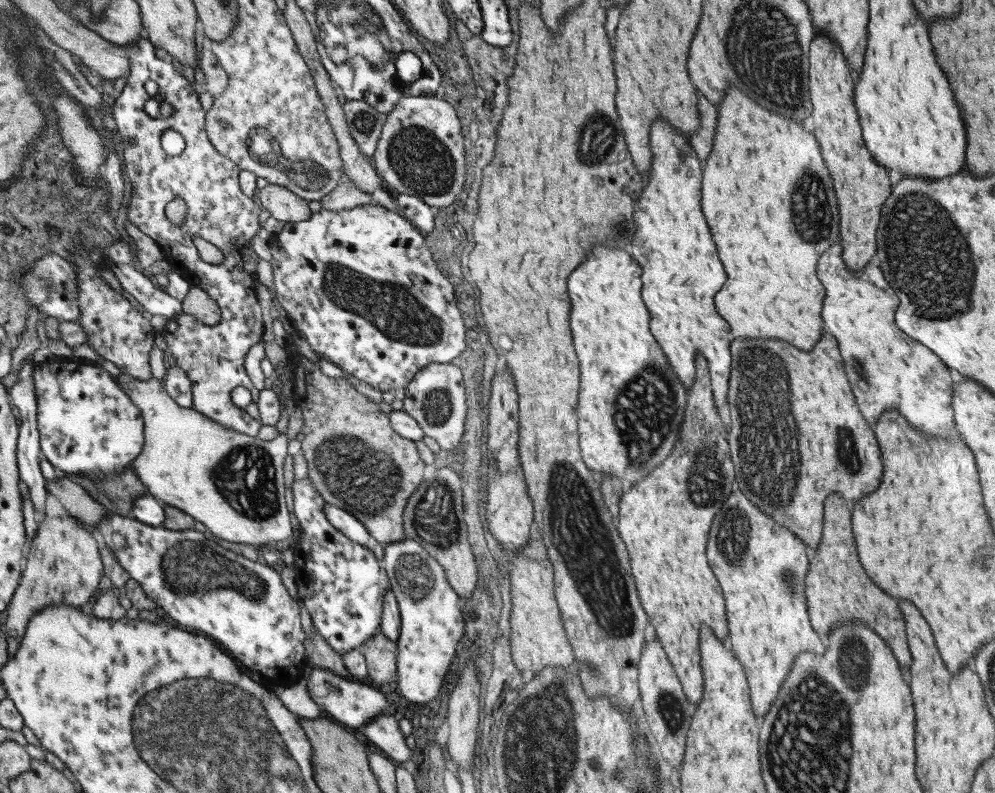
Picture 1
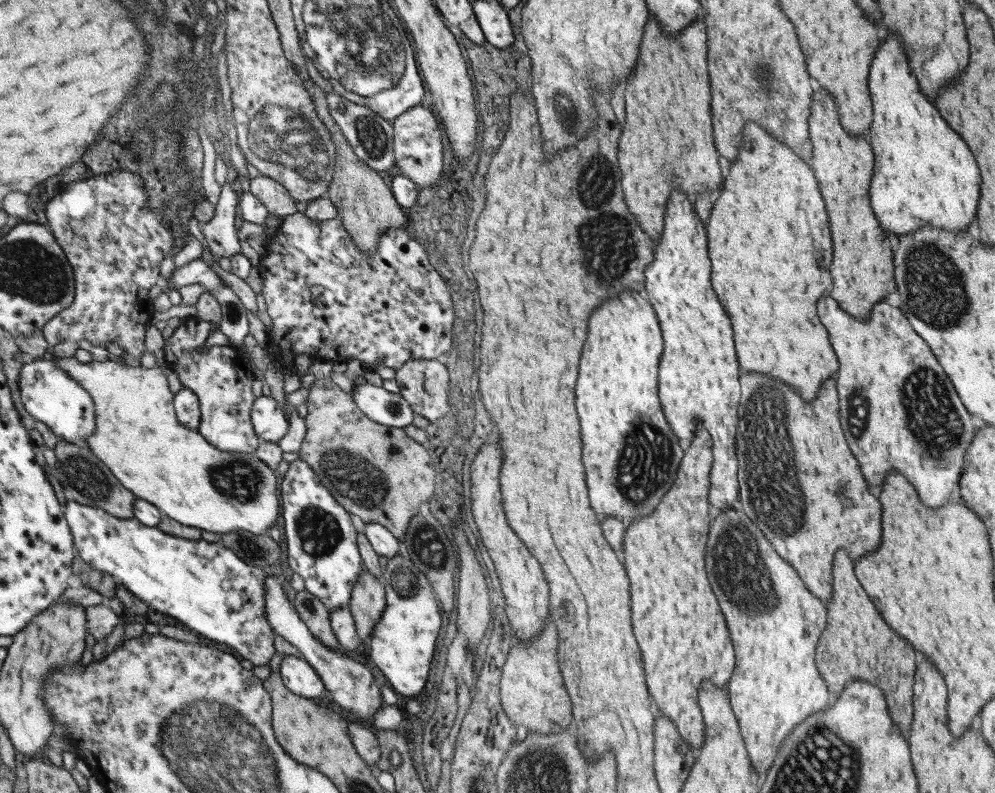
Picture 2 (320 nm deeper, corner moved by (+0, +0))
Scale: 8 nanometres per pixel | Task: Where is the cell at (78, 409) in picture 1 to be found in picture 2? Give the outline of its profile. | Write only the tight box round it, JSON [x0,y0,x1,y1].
[17,358,94,446]

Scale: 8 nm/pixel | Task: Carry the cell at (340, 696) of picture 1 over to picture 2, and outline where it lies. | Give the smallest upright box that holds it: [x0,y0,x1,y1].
[278,654,326,700]

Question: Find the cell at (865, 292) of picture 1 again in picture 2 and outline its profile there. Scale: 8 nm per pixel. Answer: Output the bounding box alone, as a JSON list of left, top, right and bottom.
[817,292,973,508]

